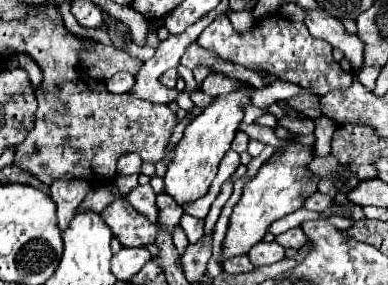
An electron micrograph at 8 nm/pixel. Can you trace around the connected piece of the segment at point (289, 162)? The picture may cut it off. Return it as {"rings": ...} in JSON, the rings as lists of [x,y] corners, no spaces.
{"rings":[[[291,136],[289,146],[281,148],[277,156],[267,160],[261,166],[261,170],[257,172],[257,176],[251,182],[247,182],[247,186],[243,188],[243,196],[233,208],[229,228],[227,228],[223,246],[221,246],[221,258],[219,258],[221,266],[229,258],[247,254],[249,248],[253,248],[257,242],[263,240],[263,236],[269,232],[269,226],[275,220],[299,210],[303,206],[305,198],[317,192],[317,180],[319,178],[311,176],[307,172],[307,164],[313,158],[313,148],[293,144],[295,138],[297,136]]]}

